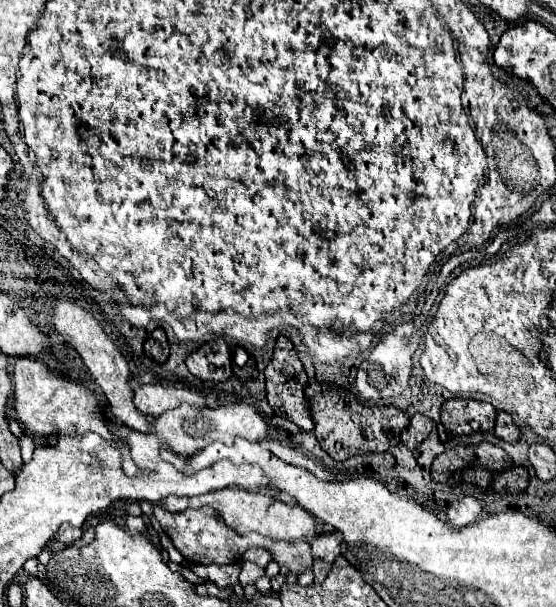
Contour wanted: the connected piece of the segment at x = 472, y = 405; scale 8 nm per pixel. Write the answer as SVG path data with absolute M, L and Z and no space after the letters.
M449 399L441 407L441 421L437 425L439 439L445 443L453 437L471 435L475 431L491 431L497 411L493 405L473 399Z

